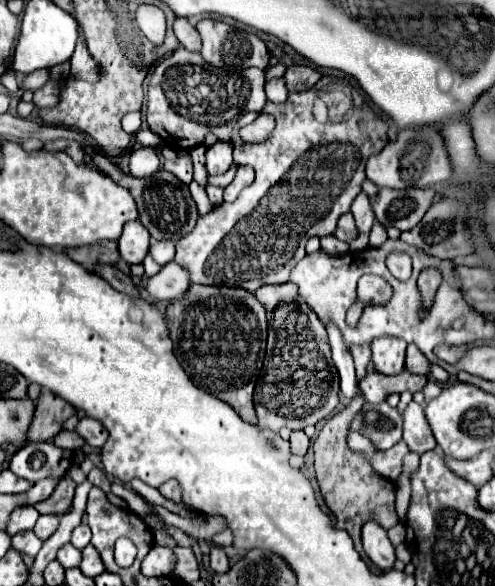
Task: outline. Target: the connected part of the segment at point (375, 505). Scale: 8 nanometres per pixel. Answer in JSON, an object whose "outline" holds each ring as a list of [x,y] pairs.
{"outline":[[[358,391],[356,399],[350,401],[350,405],[348,405],[344,411],[336,413],[334,417],[330,417],[330,419],[324,423],[324,427],[320,429],[320,433],[318,433],[316,441],[314,441],[314,469],[316,469],[316,479],[318,479],[320,493],[322,493],[324,501],[326,501],[326,505],[328,505],[328,509],[330,509],[332,515],[334,515],[334,527],[340,527],[340,529],[348,531],[348,535],[354,539],[354,547],[360,551],[362,557],[366,557],[366,555],[362,553],[362,547],[360,547],[360,529],[362,529],[362,525],[364,525],[366,521],[378,521],[378,523],[382,523],[384,529],[390,529],[390,527],[394,527],[394,525],[398,523],[398,515],[396,515],[396,507],[394,507],[394,493],[396,493],[394,483],[392,483],[390,479],[380,477],[380,475],[368,465],[366,457],[364,457],[362,453],[358,453],[358,451],[352,451],[352,449],[348,447],[348,443],[346,443],[348,425],[350,425],[350,421],[352,421],[352,415],[356,415],[356,413],[360,411],[360,407],[364,405],[364,401],[366,401],[366,399],[364,399],[364,397],[360,395],[360,391]]]}

